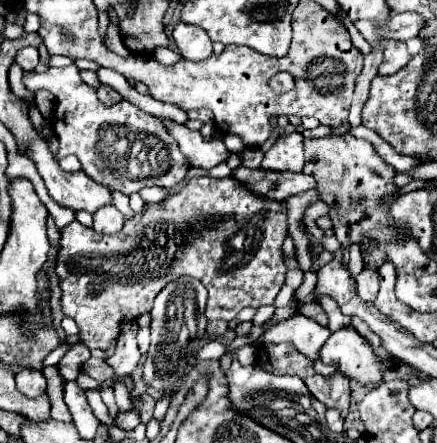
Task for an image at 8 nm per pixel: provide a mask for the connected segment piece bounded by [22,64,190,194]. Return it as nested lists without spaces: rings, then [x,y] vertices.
[[[74,64],[64,68],[48,68],[46,72],[24,72],[22,82],[28,90],[48,90],[56,96],[54,132],[60,142],[56,158],[74,154],[82,170],[96,182],[122,194],[132,194],[144,186],[172,188],[186,178],[188,160],[176,146],[176,140],[160,126],[160,120],[138,106],[122,100],[114,106],[104,106],[96,98],[96,88],[88,86]]]

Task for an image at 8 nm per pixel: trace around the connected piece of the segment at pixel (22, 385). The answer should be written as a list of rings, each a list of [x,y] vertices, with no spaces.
[[[26,368],[16,376],[16,386],[26,398],[38,398],[46,392],[46,378],[40,370]]]

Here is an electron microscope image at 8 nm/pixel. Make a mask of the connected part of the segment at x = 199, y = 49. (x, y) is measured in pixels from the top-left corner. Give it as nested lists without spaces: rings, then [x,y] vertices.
[[[178,22],[172,32],[176,44],[180,46],[180,54],[188,60],[204,60],[212,56],[212,40],[208,34],[198,28],[184,22]]]

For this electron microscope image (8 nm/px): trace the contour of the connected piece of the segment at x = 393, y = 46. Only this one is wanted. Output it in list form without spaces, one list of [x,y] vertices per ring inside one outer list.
[[[382,42],[382,46],[384,46],[384,62],[380,64],[378,74],[392,76],[408,64],[410,54],[406,48],[406,42]]]

